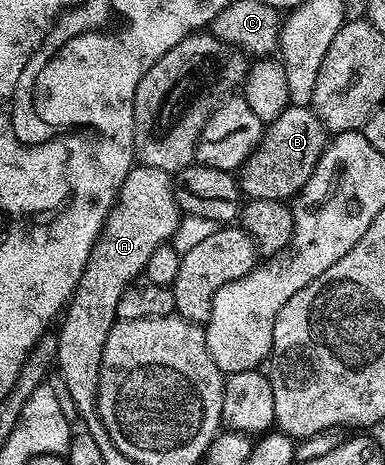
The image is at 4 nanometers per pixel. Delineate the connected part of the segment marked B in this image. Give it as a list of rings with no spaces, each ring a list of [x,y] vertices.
[[[286,107],[284,113],[265,128],[258,150],[241,168],[241,178],[254,186],[254,199],[289,200],[292,193],[301,191],[315,178],[319,170],[317,167],[322,163],[322,154],[326,152],[327,142],[326,126],[314,110],[310,107]]]

